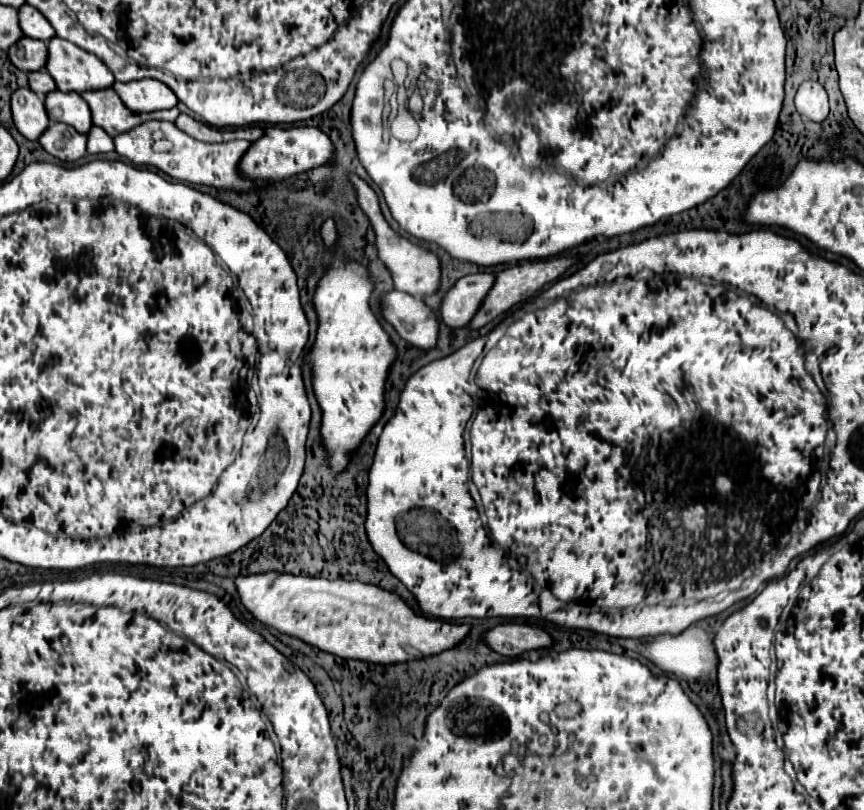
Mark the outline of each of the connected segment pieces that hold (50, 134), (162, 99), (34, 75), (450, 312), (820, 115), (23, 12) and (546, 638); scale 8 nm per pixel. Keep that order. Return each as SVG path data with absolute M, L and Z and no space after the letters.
M50 124L38 142L48 154L62 162L76 162L86 154L86 136L68 124Z
M136 80L136 82L116 82L112 86L120 100L132 110L132 112L156 112L156 110L168 110L178 104L176 94L160 80Z
M40 70L40 72L30 72L28 74L28 82L30 82L30 88L36 92L36 94L48 94L48 92L54 92L56 90L56 84L52 80L52 76L46 72L46 70Z
M488 272L460 278L442 302L442 322L452 328L468 326L480 304L484 304L484 296L488 296L494 280L496 276Z
M806 80L800 84L794 102L796 110L812 122L824 122L828 116L828 94L824 86L814 80Z
M24 4L18 10L18 14L20 14L20 26L24 28L24 34L28 38L48 42L48 40L52 40L56 36L56 30L52 28L52 24L48 24L48 20L44 20L44 14L40 14L30 4Z
M504 624L490 628L484 634L484 640L494 652L508 658L516 658L530 650L550 648L554 644L552 636L546 630L528 624Z

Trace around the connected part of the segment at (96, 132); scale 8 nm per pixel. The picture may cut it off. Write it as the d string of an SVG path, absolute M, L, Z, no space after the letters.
M92 126L92 130L88 132L88 152L90 154L106 154L114 150L114 140L102 130Z

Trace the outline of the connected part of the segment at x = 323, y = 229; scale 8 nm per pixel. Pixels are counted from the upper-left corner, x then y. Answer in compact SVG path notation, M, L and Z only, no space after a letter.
M326 220L326 222L320 226L320 234L322 234L324 246L326 246L326 248L332 248L332 246L338 242L338 232L336 232L336 226L334 226L334 220Z

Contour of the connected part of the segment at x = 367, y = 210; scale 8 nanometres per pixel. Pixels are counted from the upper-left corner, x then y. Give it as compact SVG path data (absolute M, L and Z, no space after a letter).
M350 176L354 188L356 188L356 194L358 194L358 204L360 208L364 210L364 214L370 218L370 224L376 232L376 244L378 244L378 254L382 258L382 262L388 266L388 270L392 272L392 280L394 280L394 286L396 290L400 292L406 292L410 296L418 296L418 298L424 298L424 296L432 296L440 290L440 256L420 244L414 244L410 240L406 240L404 236L396 234L388 222L384 220L382 216L382 210L380 210L380 202L378 202L378 194L358 176Z

